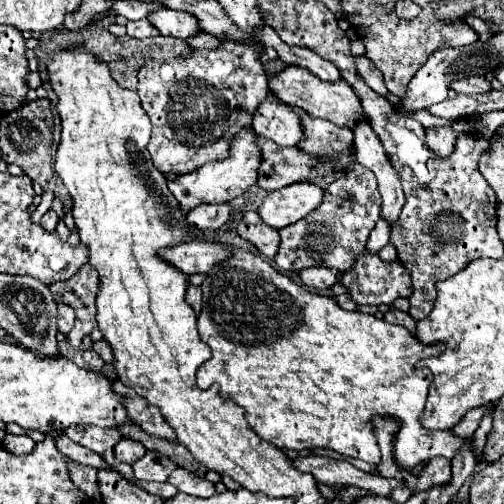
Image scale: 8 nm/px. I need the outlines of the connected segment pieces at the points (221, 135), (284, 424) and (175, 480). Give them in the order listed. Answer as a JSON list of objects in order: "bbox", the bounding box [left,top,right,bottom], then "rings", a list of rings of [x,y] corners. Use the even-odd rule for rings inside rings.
[{"bbox":[138,42,270,174],"rings":[[[222,42],[218,50],[194,50],[186,60],[176,58],[178,66],[170,66],[170,62],[150,60],[138,70],[138,96],[142,100],[144,112],[150,116],[152,122],[152,138],[148,142],[148,152],[154,166],[168,174],[186,174],[210,162],[214,158],[224,158],[228,154],[228,146],[232,138],[244,128],[252,124],[254,112],[258,104],[262,104],[270,92],[268,76],[258,60],[260,52],[236,44],[236,42]]]},{"bbox":[196,248,468,470],"rings":[[[228,248],[234,256],[220,266],[214,266],[202,282],[204,304],[198,316],[198,332],[212,348],[212,358],[206,366],[200,366],[196,382],[204,390],[218,382],[220,396],[246,410],[246,420],[260,438],[278,448],[298,452],[328,448],[342,456],[378,466],[382,456],[374,432],[374,418],[396,418],[402,426],[394,434],[394,460],[406,470],[412,470],[436,456],[452,460],[458,450],[468,444],[468,438],[456,436],[454,430],[430,430],[420,424],[432,374],[428,368],[416,368],[416,364],[444,352],[444,342],[422,344],[402,326],[388,324],[370,314],[342,310],[334,296],[320,296],[306,290],[270,266],[268,260],[242,248]]]},{"bbox":[168,468,216,498],"rings":[[[176,468],[176,470],[170,474],[168,482],[170,482],[172,486],[176,486],[180,492],[192,494],[192,496],[198,496],[198,498],[208,498],[208,496],[212,496],[212,494],[216,492],[212,482],[208,482],[206,478],[196,476],[196,474],[192,474],[192,472],[184,470],[184,468]]]}]

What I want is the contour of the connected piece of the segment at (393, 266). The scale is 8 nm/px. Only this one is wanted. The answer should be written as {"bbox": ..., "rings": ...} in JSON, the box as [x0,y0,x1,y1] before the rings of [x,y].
{"bbox":[340,250,412,304],"rings":[[[364,250],[356,256],[356,262],[350,270],[340,272],[340,284],[348,290],[350,298],[356,304],[392,304],[396,298],[408,298],[412,294],[412,278],[410,272],[396,260],[384,262],[378,252]]]}

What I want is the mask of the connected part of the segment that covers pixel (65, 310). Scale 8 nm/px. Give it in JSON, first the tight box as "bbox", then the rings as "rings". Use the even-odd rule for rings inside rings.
{"bbox":[58,304,74,334],"rings":[[[58,304],[58,330],[68,334],[74,326],[74,310],[68,304]]]}

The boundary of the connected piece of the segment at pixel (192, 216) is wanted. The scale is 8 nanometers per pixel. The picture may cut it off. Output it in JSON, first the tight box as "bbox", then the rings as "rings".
{"bbox":[188,204,230,230],"rings":[[[200,204],[188,212],[188,222],[198,230],[218,230],[230,218],[228,204]]]}

